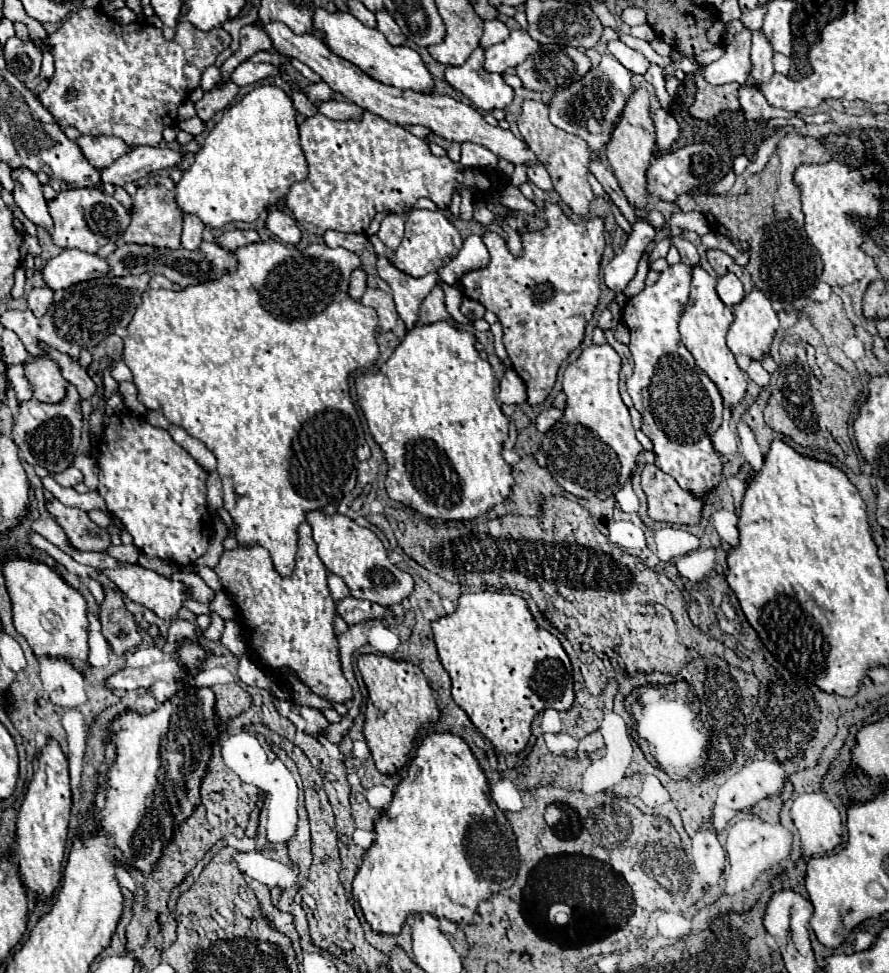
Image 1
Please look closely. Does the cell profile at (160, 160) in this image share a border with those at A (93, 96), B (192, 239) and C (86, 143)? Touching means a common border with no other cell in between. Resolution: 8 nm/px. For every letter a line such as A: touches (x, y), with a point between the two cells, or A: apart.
A: touches (146, 145)
B: apart
C: touches (117, 159)

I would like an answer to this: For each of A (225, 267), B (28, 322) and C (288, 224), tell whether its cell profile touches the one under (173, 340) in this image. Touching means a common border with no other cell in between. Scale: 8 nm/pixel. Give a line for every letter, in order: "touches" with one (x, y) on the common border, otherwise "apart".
A: touches (217, 279)
B: touches (137, 305)
C: touches (287, 243)

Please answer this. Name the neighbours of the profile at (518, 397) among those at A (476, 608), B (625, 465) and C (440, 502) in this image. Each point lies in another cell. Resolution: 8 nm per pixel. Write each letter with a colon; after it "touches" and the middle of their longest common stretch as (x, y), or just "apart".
A: apart
B: apart
C: touches (496, 393)

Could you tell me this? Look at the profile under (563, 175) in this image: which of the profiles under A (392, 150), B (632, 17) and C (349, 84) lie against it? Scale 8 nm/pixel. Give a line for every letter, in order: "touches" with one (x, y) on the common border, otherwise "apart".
A: apart
B: apart
C: touches (532, 150)

